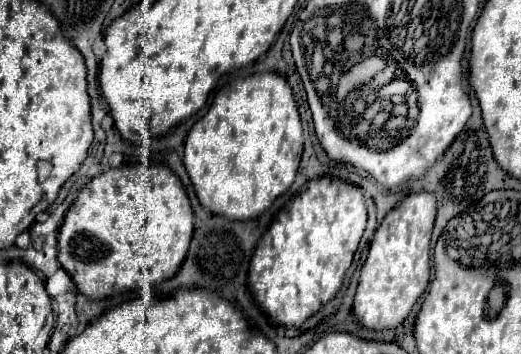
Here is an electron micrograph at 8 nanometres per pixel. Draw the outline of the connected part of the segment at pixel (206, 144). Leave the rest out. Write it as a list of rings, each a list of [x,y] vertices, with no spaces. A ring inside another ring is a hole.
[[[255,73],[251,77],[245,77],[245,79],[235,79],[231,81],[229,85],[225,85],[213,99],[209,111],[205,117],[201,117],[189,131],[187,139],[185,139],[185,155],[183,155],[183,163],[185,163],[185,169],[189,173],[189,179],[193,183],[193,189],[195,189],[195,195],[199,199],[199,203],[209,209],[213,215],[223,215],[231,221],[251,221],[255,217],[259,217],[261,213],[265,213],[273,201],[283,195],[295,181],[295,175],[297,175],[297,167],[299,167],[299,161],[301,161],[301,153],[303,153],[303,125],[301,125],[301,119],[299,119],[299,111],[297,111],[297,103],[295,103],[295,97],[291,93],[291,87],[289,83],[285,81],[285,77],[281,77],[279,73]]]

